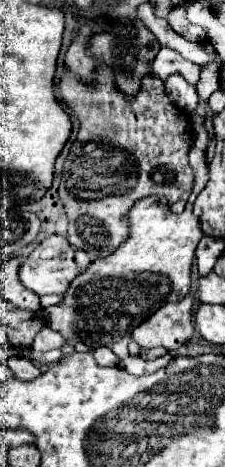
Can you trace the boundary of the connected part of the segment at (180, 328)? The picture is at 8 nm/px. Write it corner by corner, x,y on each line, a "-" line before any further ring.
192,293
176,303
166,303
134,329
132,339
144,349
164,347
168,351
176,351
180,345
188,343
194,333
192,305

